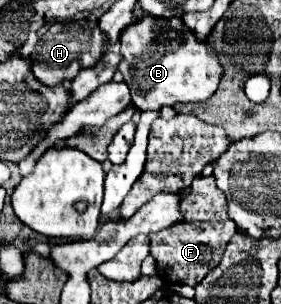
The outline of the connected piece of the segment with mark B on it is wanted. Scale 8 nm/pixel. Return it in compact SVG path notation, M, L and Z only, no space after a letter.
M143 18L131 24L121 34L121 56L123 60L117 68L131 90L131 102L139 110L161 110L163 106L175 106L179 102L203 102L213 96L223 76L213 48L209 48L207 42L199 42L181 18Z

